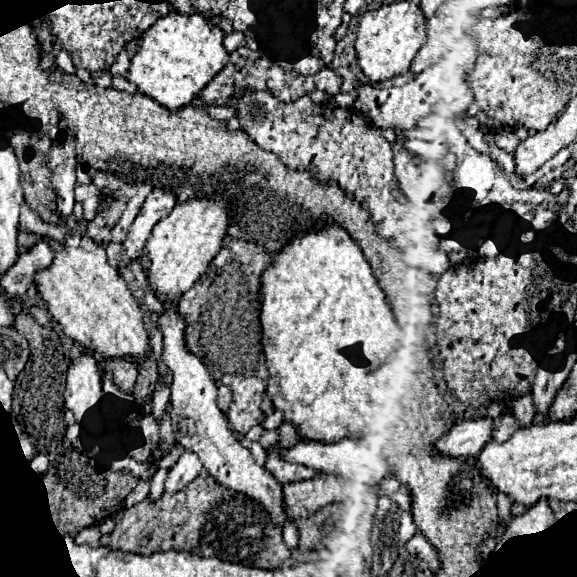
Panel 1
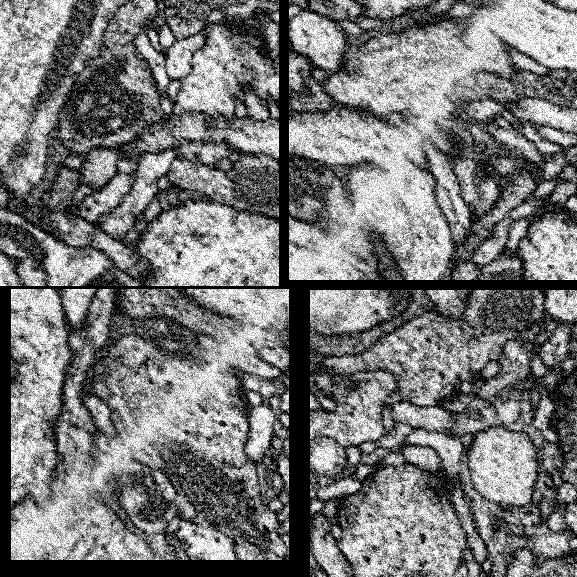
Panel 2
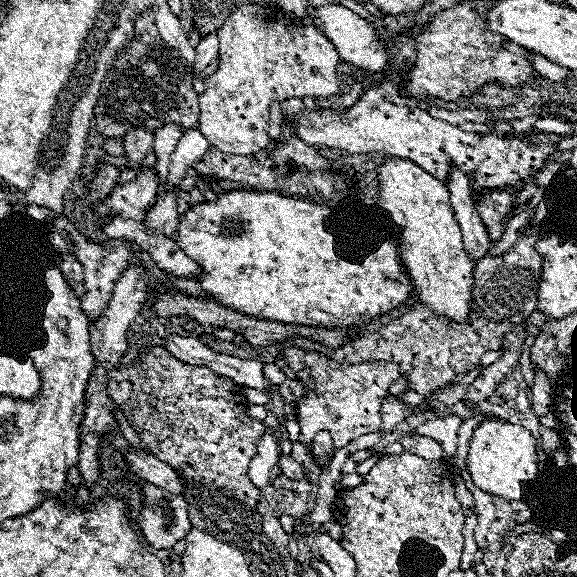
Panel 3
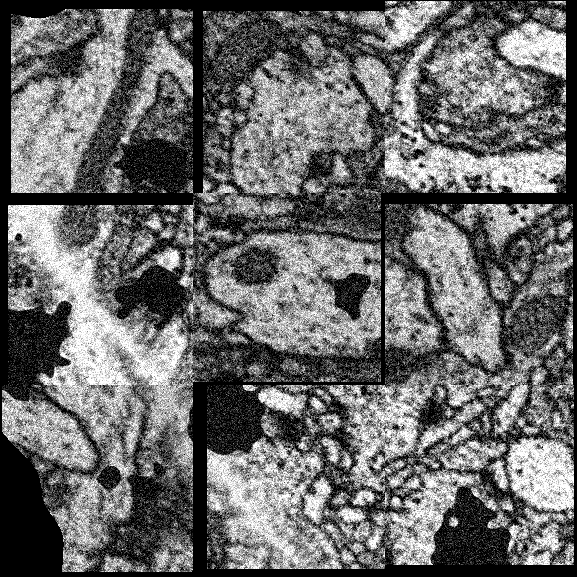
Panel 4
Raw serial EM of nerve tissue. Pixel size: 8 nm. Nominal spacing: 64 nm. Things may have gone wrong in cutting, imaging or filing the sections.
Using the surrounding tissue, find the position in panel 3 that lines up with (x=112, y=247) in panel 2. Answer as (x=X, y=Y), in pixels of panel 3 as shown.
(x=145, y=238)

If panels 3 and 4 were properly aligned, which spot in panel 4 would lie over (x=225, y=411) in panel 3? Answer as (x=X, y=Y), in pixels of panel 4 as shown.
(x=276, y=447)

